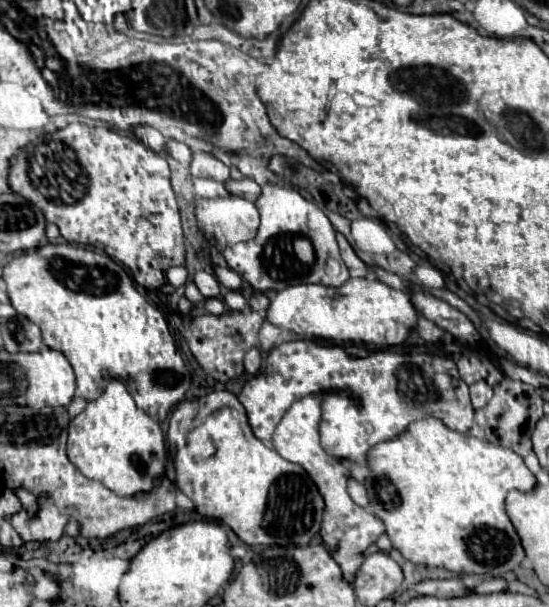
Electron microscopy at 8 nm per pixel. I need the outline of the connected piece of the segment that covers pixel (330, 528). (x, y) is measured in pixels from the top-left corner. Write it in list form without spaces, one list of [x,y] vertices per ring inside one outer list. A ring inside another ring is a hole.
[[[326,392],[310,394],[310,396],[296,400],[290,406],[290,410],[282,416],[282,420],[276,426],[270,442],[272,442],[272,448],[284,460],[302,466],[308,472],[308,476],[314,480],[314,484],[318,486],[318,490],[324,498],[324,504],[326,504],[324,516],[322,516],[320,536],[322,536],[326,546],[336,548],[332,556],[334,556],[336,564],[342,568],[344,580],[352,584],[356,570],[362,564],[362,562],[352,562],[352,560],[364,560],[366,548],[370,548],[370,544],[376,542],[380,534],[384,534],[384,524],[350,500],[350,496],[346,492],[346,486],[348,486],[348,480],[350,480],[348,468],[344,468],[344,464],[338,458],[330,458],[320,446],[320,436],[318,436],[316,428],[318,428],[318,422],[322,418],[324,400],[326,400]],[[346,560],[350,560],[350,562],[346,562]]]

